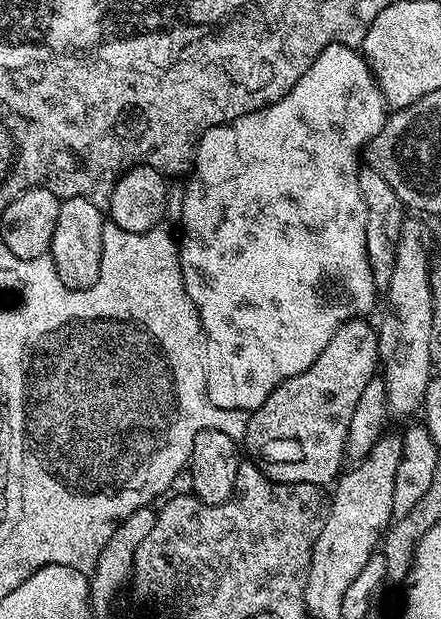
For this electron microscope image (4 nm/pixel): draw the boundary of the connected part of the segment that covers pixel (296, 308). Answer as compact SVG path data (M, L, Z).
M331 44L309 66L309 70L300 78L299 84L277 102L265 106L256 112L238 116L230 124L213 126L204 136L199 137L199 146L195 150L191 181L187 184L187 193L183 196L183 237L178 237L179 261L181 274L185 278L185 290L199 311L199 321L203 327L205 341L205 363L207 365L207 393L218 408L241 410L250 413L263 405L265 398L281 382L304 372L329 346L329 338L347 321L366 317L367 311L375 304L377 289L367 257L367 211L361 198L359 169L361 153L375 135L382 130L387 121L389 109L383 103L379 83L371 72L371 67L354 47L346 44Z

